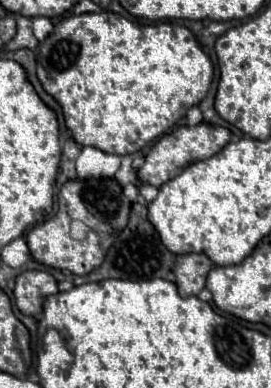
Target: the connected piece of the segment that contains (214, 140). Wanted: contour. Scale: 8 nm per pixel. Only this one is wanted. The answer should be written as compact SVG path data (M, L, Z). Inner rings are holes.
M200 123L200 125L194 125L194 127L176 127L174 131L162 135L154 143L154 147L150 149L150 153L144 159L144 165L138 169L138 179L144 185L160 187L166 181L170 181L172 177L176 177L186 165L190 165L194 161L208 159L214 153L218 153L228 141L230 141L230 131L226 127L208 125L208 123Z

